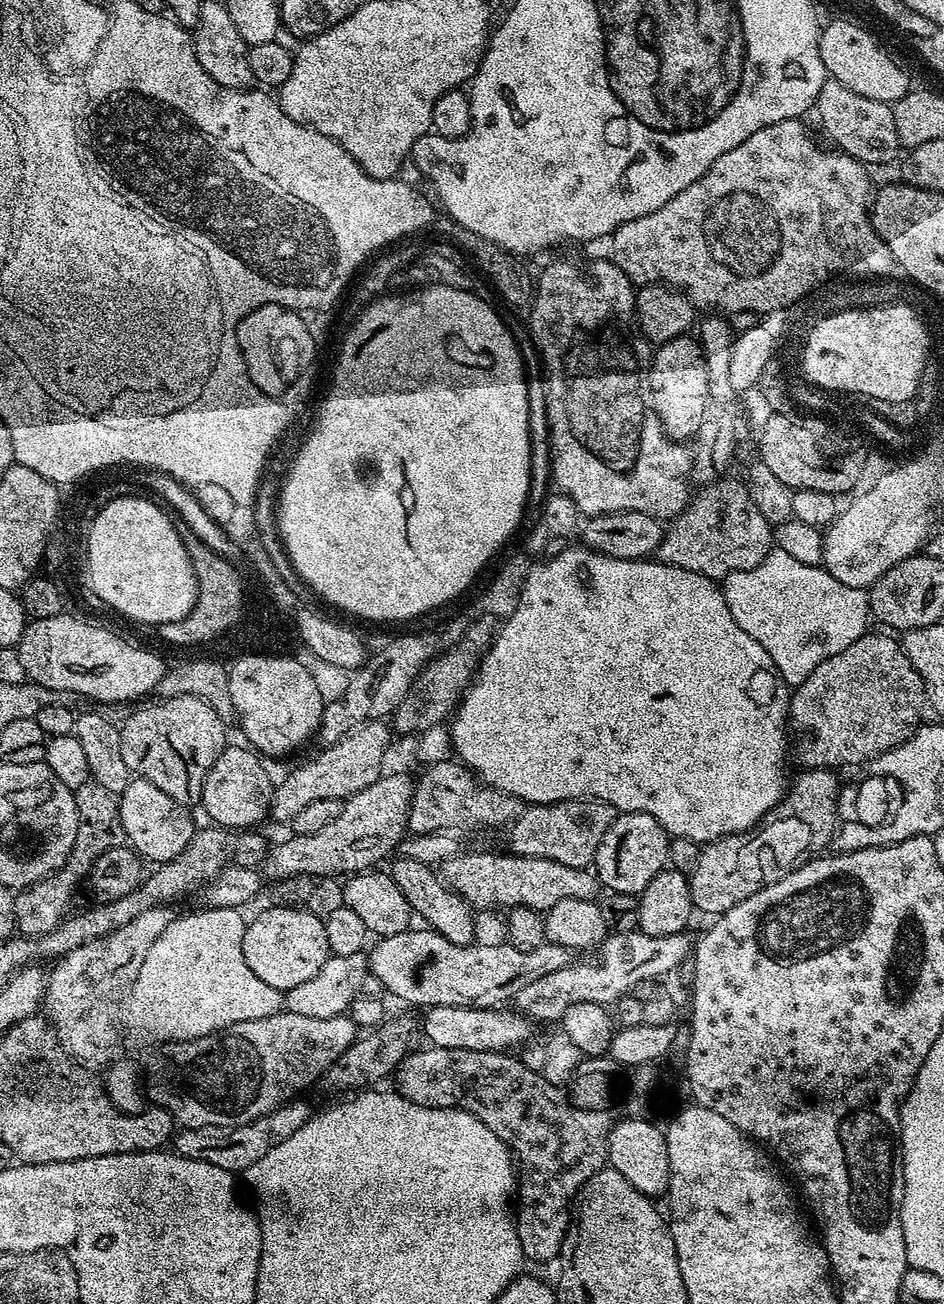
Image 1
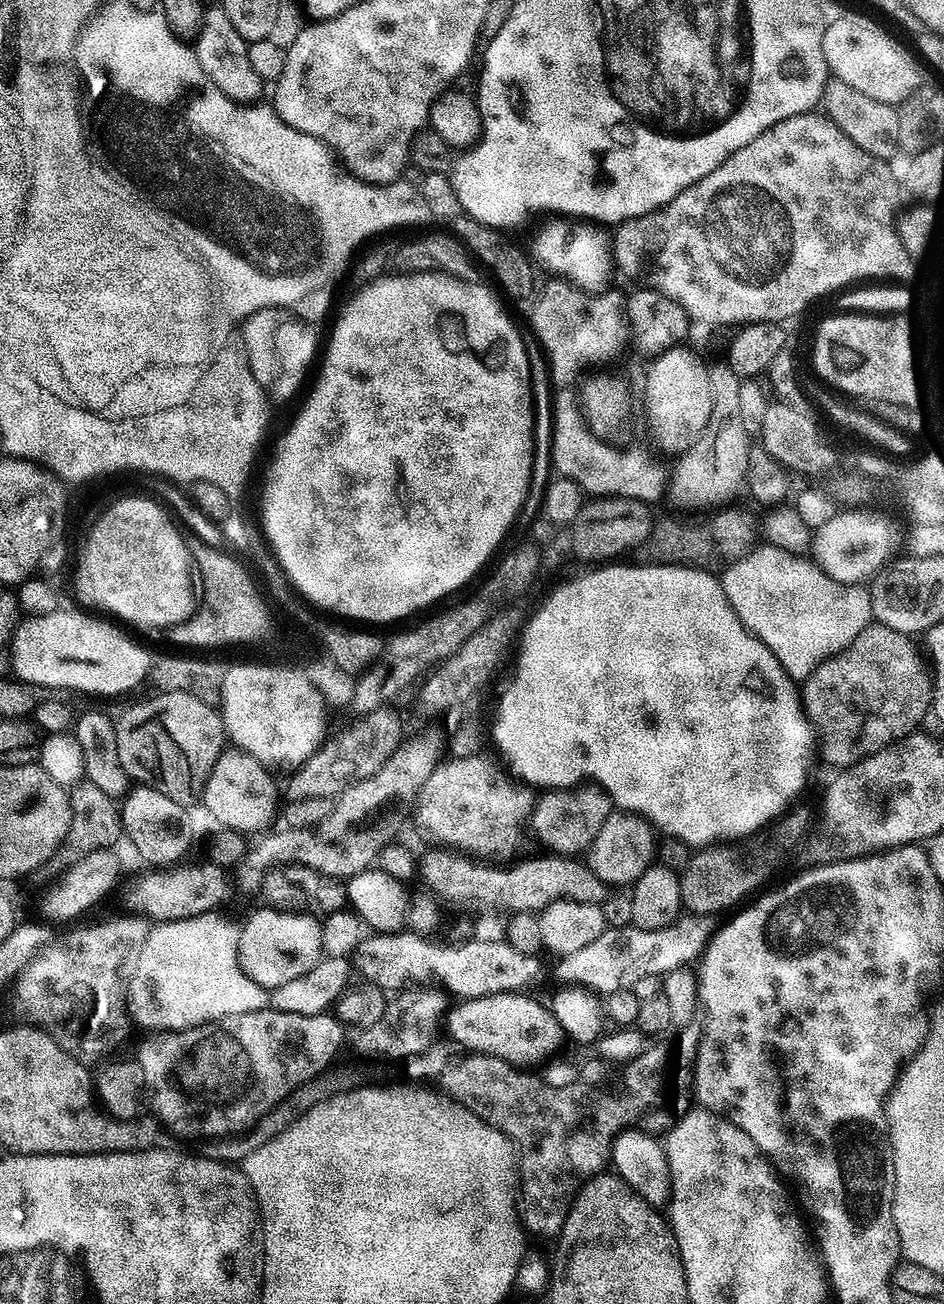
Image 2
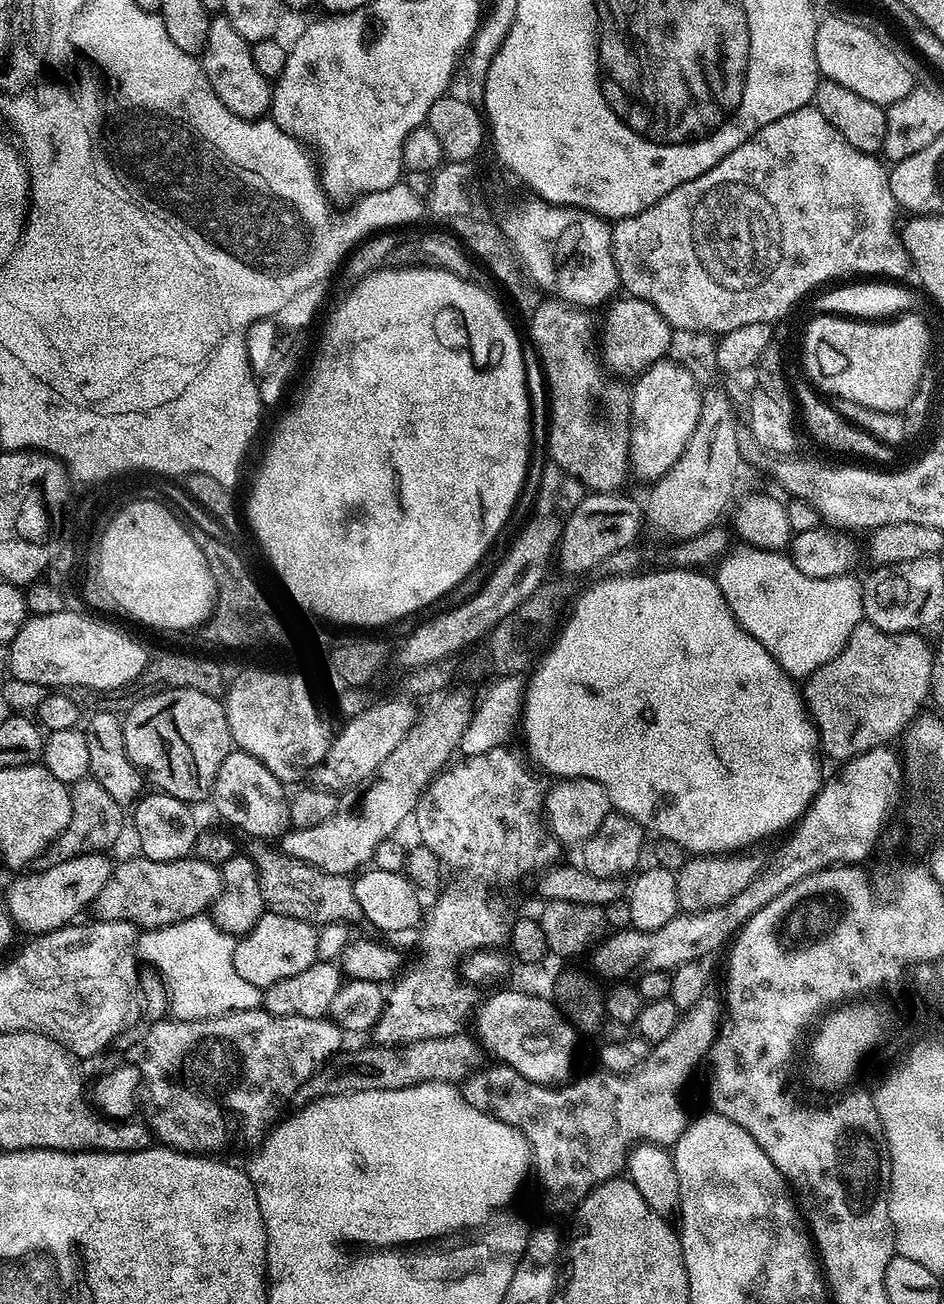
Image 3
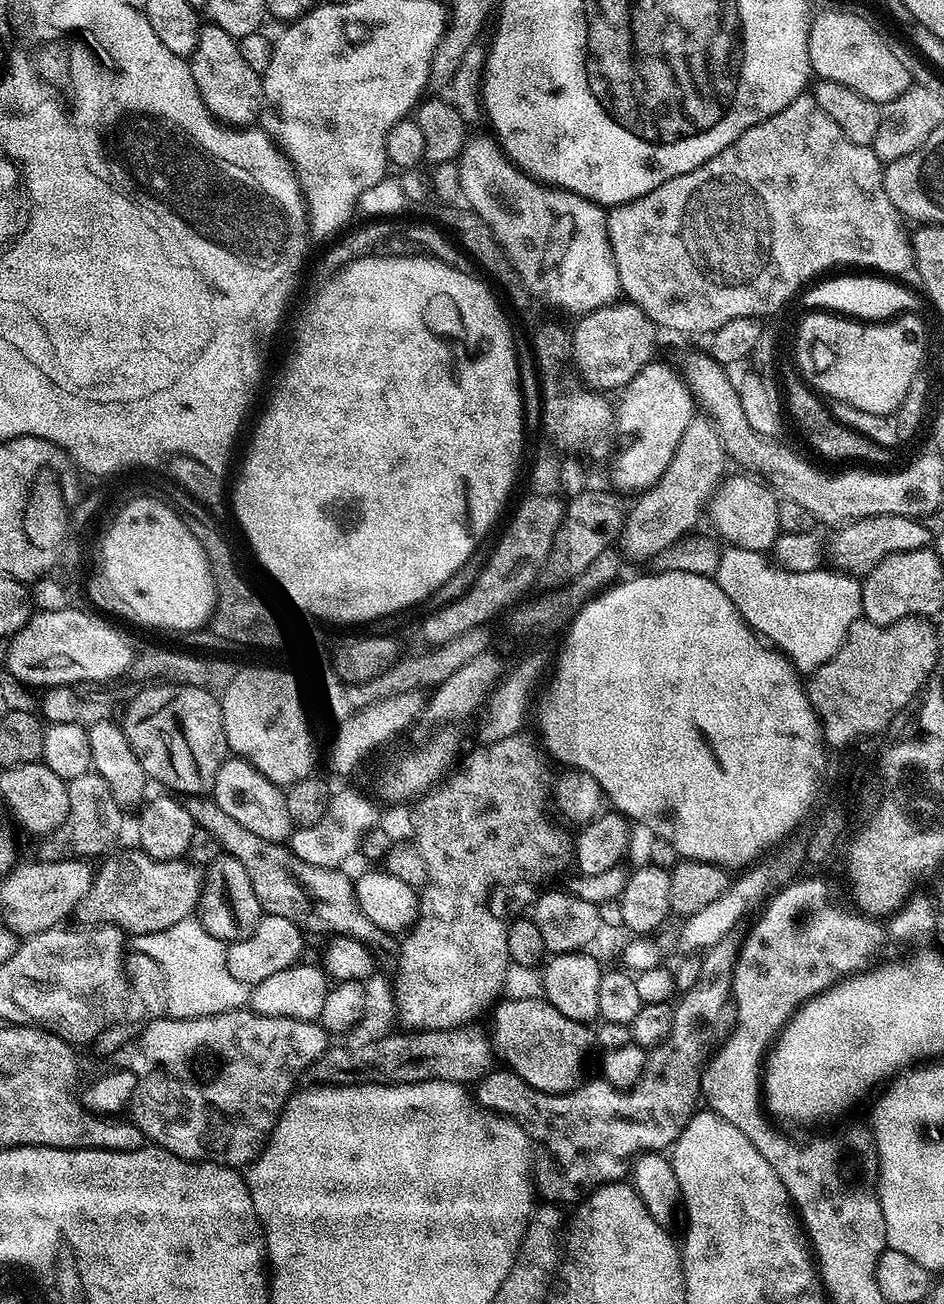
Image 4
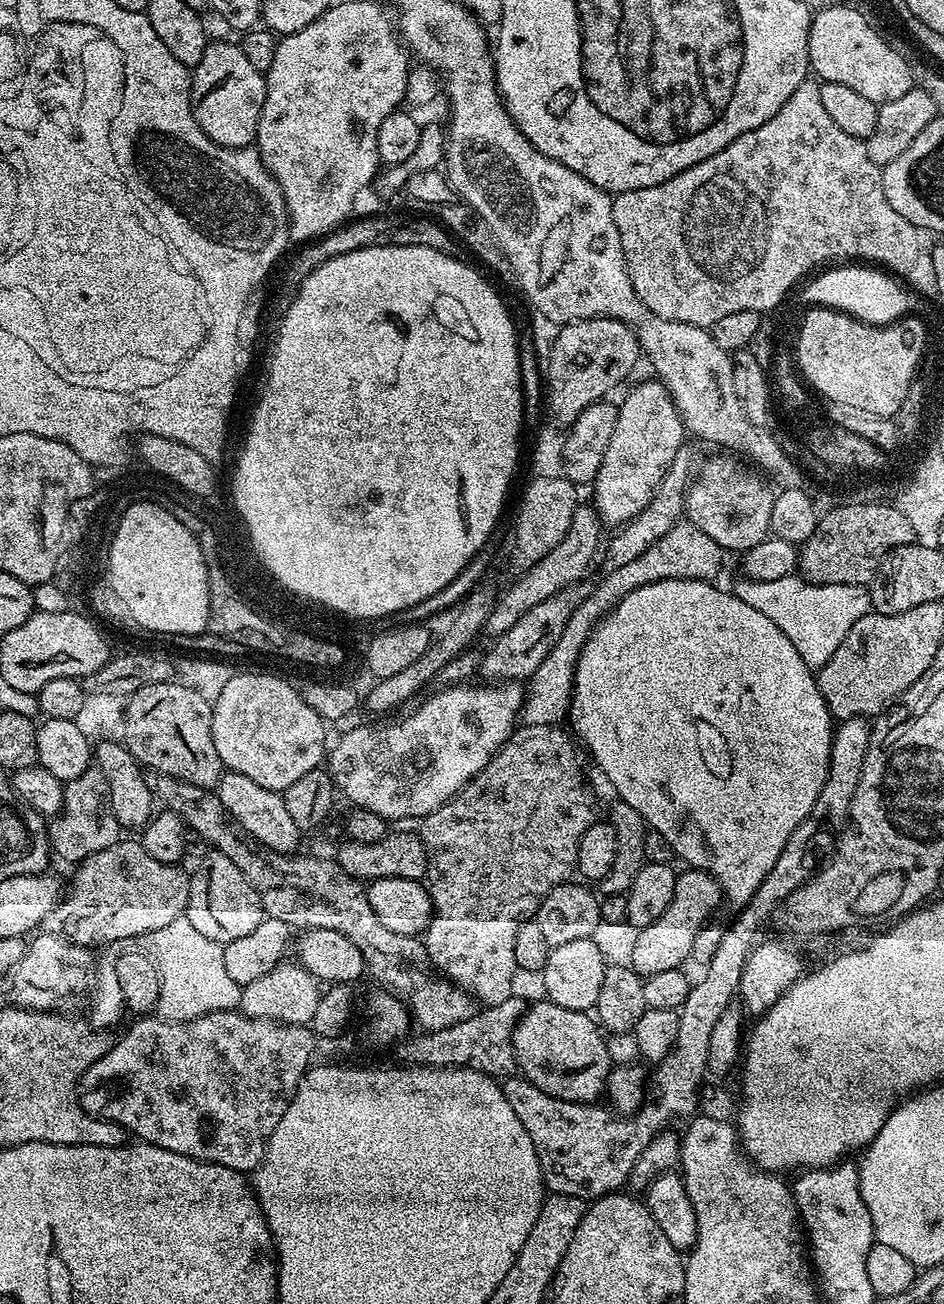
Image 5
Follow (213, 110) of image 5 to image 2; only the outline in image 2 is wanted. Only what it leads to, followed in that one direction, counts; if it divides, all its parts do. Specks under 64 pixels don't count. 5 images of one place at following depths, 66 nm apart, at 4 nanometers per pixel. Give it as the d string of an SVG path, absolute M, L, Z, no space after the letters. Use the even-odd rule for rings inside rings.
M220 6L209 7L204 13L204 21L200 27L200 34L194 41L194 51L202 70L222 90L222 94L229 99L248 106L260 96L260 91L266 88L265 81L258 74L254 74L254 66L250 66L249 43L238 31Z

